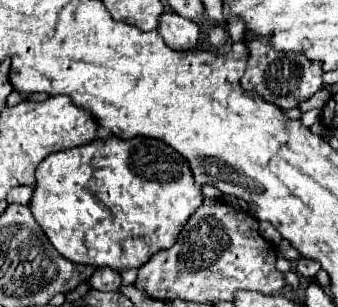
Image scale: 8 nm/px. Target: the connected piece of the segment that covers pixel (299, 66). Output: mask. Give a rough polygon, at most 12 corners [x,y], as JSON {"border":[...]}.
{"border":[[249,38],[243,90],[283,110],[321,90],[321,62]]}

